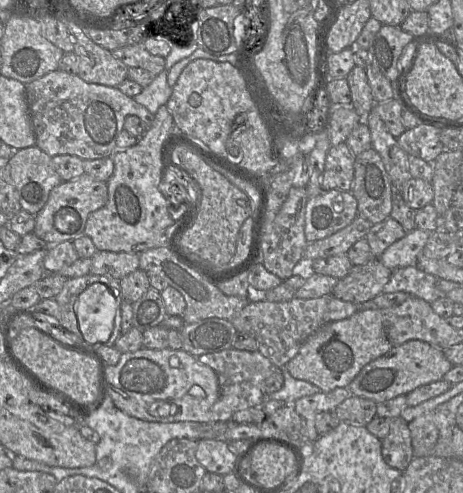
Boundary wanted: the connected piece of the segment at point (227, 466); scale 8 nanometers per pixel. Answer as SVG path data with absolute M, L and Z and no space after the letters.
M224 439L199 440L195 455L209 473L221 476L232 473L236 454L230 450Z

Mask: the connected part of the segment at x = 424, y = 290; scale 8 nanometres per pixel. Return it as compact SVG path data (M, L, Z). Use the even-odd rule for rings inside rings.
M415 264L392 270L390 280L383 287L383 293L406 292L410 297L417 297L429 304L443 294L437 287L438 279L420 270Z

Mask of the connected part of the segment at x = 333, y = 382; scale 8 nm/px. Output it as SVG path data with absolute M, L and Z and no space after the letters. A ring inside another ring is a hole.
M360 310L351 317L320 327L286 365L289 374L317 386L322 392L345 388L371 361L387 354L393 346L384 331L381 310Z

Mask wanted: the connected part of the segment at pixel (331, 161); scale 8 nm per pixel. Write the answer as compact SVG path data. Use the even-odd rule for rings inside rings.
M346 143L331 146L326 155L321 190L351 191L355 156Z

